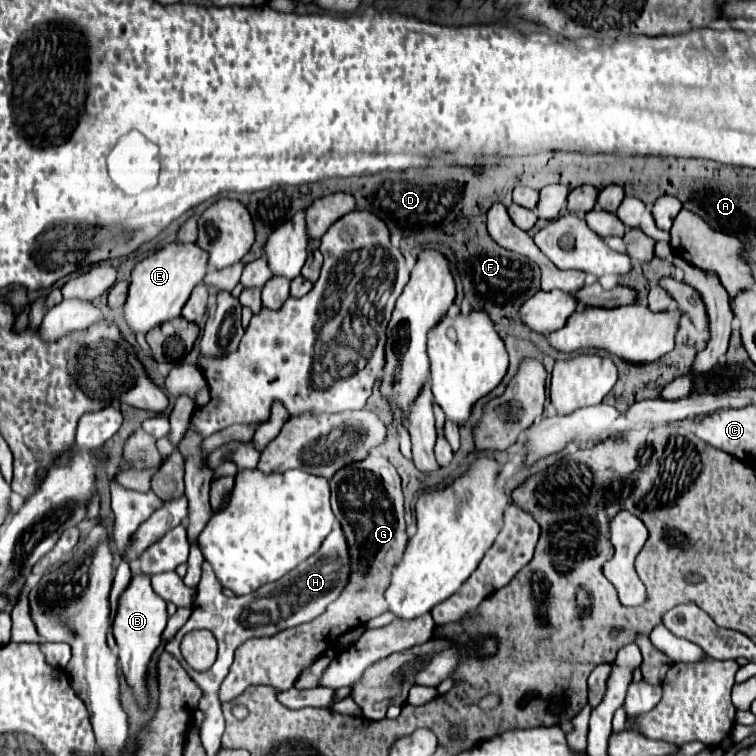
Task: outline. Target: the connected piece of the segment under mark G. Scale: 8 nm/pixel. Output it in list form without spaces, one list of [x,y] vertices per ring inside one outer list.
[[[370,454],[366,460],[362,462],[354,462],[346,468],[342,468],[332,480],[332,510],[336,514],[336,518],[340,520],[348,546],[350,546],[350,556],[352,556],[352,574],[350,574],[350,582],[344,588],[344,592],[340,594],[338,600],[334,600],[328,610],[314,622],[310,624],[302,624],[298,628],[290,628],[286,632],[278,632],[276,636],[266,636],[266,638],[252,638],[248,642],[244,642],[238,650],[236,650],[236,658],[234,658],[234,666],[230,666],[228,676],[222,682],[220,688],[220,702],[226,700],[234,700],[238,698],[250,684],[262,684],[262,686],[272,686],[276,690],[288,690],[294,686],[296,678],[310,668],[318,656],[322,652],[328,650],[328,638],[336,638],[352,628],[366,624],[370,618],[380,616],[388,610],[384,592],[390,586],[390,578],[392,578],[392,570],[396,566],[396,562],[400,562],[402,552],[406,548],[406,522],[404,522],[404,496],[402,496],[402,488],[400,488],[400,476],[396,472],[396,468],[382,456],[378,454]]]

